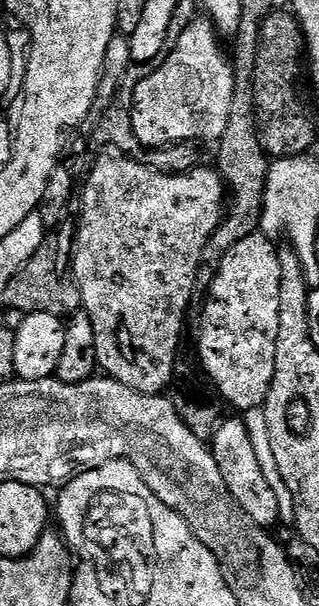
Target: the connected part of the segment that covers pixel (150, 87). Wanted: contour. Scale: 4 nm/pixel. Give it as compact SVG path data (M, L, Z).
M201 18L190 21L178 36L179 32L163 59L134 90L133 132L143 149L167 148L196 140L215 145L226 134L226 122L230 122L236 70L220 45L220 33L211 20Z

